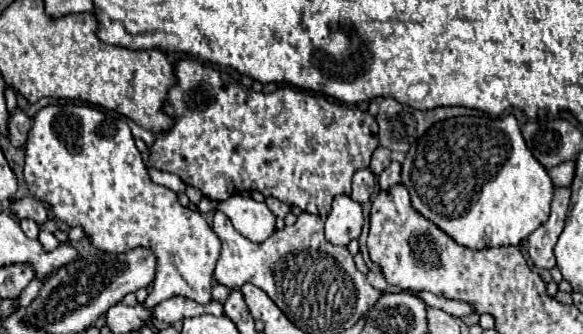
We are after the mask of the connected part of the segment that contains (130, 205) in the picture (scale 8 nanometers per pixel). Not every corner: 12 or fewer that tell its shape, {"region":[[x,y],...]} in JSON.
{"region":[[44,107],[24,179],[94,247],[156,255],[152,309],[212,299],[220,239],[126,121]]}

